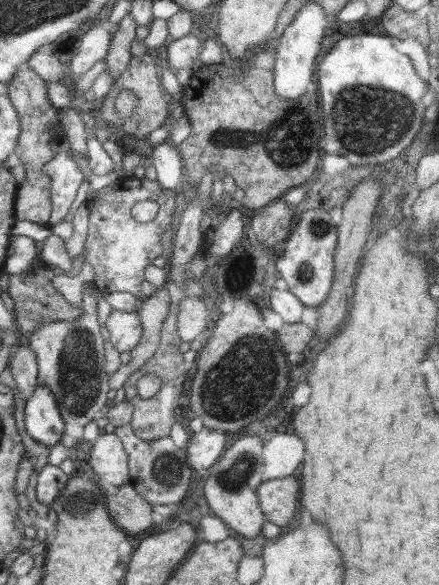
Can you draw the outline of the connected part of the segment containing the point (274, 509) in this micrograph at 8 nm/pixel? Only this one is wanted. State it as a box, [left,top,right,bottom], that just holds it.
[257,475,301,526]

